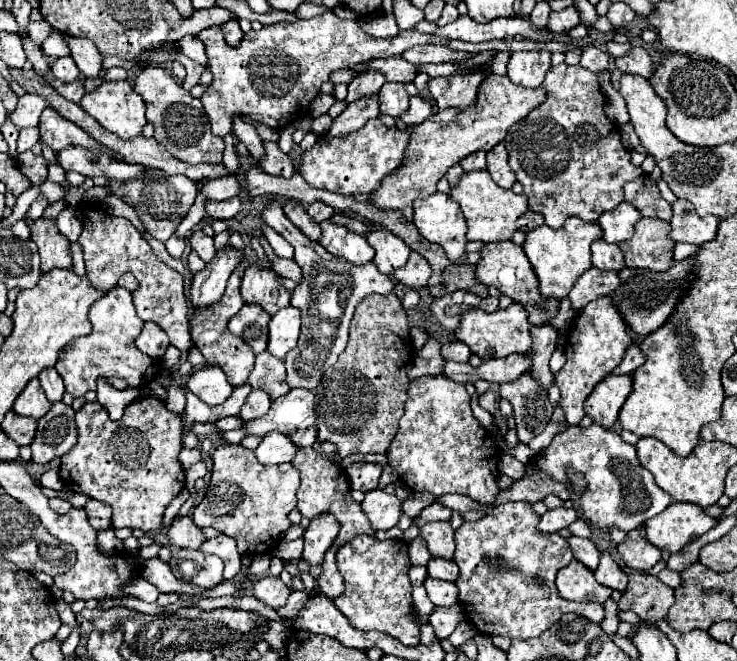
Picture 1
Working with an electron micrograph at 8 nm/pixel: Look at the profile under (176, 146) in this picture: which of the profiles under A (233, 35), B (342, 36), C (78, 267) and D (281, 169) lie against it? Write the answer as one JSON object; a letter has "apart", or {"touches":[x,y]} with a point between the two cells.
{"A":"apart","B":{"touches":[209,120]},"C":"apart","D":"apart"}

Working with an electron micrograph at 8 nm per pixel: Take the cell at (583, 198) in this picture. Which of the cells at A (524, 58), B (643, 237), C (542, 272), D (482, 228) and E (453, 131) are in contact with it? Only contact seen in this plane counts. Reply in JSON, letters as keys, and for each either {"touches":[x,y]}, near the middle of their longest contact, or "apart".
{"A":{"touches":[546,74]},"B":"apart","C":{"touches":[567,218]},"D":{"touches":[527,201]},"E":{"touches":[529,112]}}

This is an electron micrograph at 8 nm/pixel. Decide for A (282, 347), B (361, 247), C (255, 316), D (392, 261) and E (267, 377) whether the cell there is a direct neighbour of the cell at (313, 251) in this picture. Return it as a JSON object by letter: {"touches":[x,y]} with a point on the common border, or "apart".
{"A":{"touches":[299,330]},"B":{"touches":[342,257]},"C":"apart","D":{"touches":[379,269]},"E":{"touches":[285,376]}}

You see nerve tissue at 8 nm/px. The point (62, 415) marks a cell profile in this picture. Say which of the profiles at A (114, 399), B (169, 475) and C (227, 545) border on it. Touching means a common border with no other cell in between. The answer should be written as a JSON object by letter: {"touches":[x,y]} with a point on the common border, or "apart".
{"A":"apart","B":{"touches":[77,436]},"C":"apart"}

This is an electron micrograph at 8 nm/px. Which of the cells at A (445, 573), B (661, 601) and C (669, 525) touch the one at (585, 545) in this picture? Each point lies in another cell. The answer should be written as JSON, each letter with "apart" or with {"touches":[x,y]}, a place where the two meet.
{"A":"apart","B":"apart","C":"apart"}

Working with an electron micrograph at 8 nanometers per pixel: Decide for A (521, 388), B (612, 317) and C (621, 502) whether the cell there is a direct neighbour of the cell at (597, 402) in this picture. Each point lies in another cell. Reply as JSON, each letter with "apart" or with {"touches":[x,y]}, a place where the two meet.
{"A":"apart","B":{"touches":[592,391]},"C":{"touches":[602,426]}}

